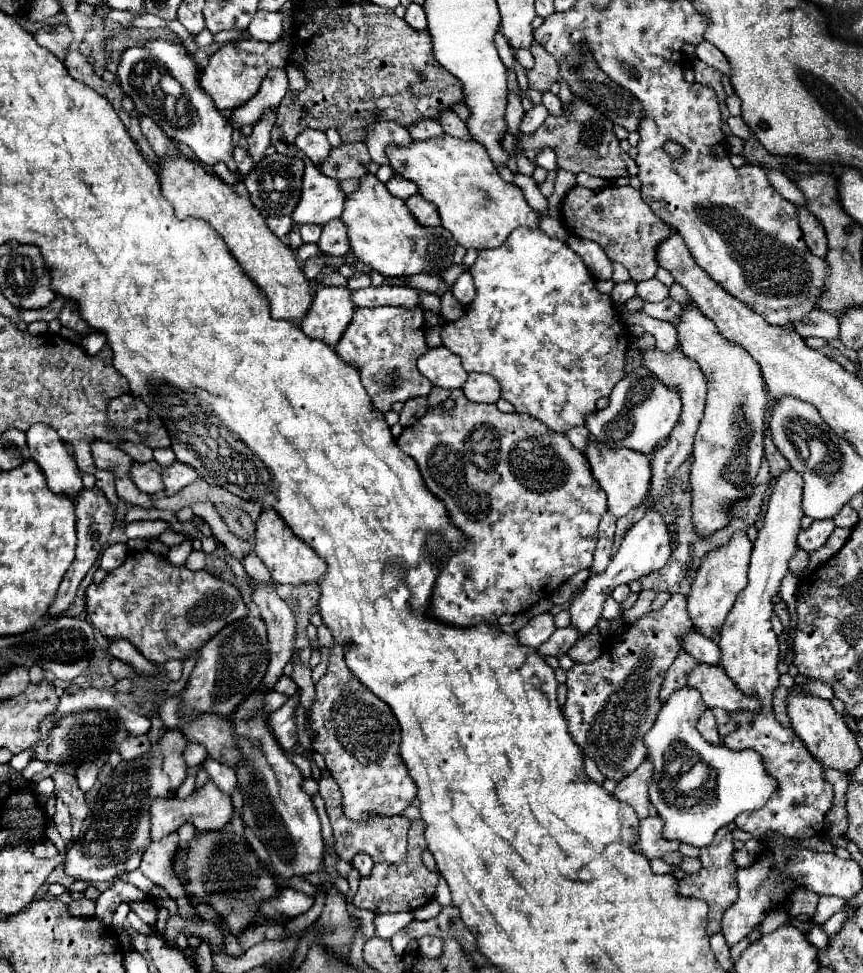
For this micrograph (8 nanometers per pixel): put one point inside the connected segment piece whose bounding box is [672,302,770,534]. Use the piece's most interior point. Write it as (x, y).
(728, 449)

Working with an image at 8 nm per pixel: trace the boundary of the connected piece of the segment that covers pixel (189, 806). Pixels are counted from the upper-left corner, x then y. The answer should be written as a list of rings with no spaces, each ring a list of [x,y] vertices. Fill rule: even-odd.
[[[210,780],[204,784],[204,788],[200,788],[198,792],[194,792],[192,796],[178,800],[178,798],[154,798],[154,802],[150,804],[150,838],[152,840],[162,840],[164,836],[176,832],[184,822],[192,822],[198,830],[218,830],[222,828],[226,822],[230,822],[232,816],[232,800],[230,796],[222,794],[216,784]]]

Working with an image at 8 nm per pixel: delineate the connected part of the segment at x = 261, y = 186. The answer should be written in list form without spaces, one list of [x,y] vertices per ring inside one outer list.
[[[272,154],[260,160],[252,172],[244,178],[252,204],[260,210],[262,216],[286,216],[292,214],[300,200],[302,190],[302,174],[304,174],[304,160],[298,156],[288,154]]]

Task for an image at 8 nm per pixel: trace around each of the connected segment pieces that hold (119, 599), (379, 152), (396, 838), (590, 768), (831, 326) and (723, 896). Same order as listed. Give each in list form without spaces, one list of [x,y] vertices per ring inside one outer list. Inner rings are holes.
[[[140,550],[138,556],[130,554],[118,570],[108,572],[100,584],[90,584],[86,590],[86,614],[90,624],[108,640],[130,640],[150,662],[156,664],[164,664],[168,658],[186,660],[206,640],[218,634],[218,630],[234,620],[244,618],[246,612],[246,604],[232,584],[212,576],[206,570],[192,572],[184,566],[172,566],[168,560],[158,560],[150,550]]]
[[[376,122],[366,138],[366,146],[368,152],[372,156],[374,162],[378,162],[380,166],[390,166],[388,158],[386,158],[386,148],[390,146],[410,146],[412,138],[408,134],[406,128],[398,126],[396,122]]]
[[[326,768],[320,772],[320,796],[326,802],[326,812],[328,812],[328,818],[332,824],[332,832],[334,832],[334,848],[342,860],[352,862],[352,858],[360,852],[370,854],[370,858],[376,864],[378,862],[398,864],[398,862],[402,862],[402,858],[406,858],[406,854],[408,854],[408,828],[410,828],[408,818],[370,814],[370,818],[366,818],[366,822],[350,822],[350,818],[346,818],[346,814],[342,810],[342,792],[338,790],[334,776]]]
[[[584,755],[584,771],[586,772],[586,776],[588,776],[588,778],[594,780],[594,782],[600,785],[603,784],[603,782],[606,780],[604,775],[600,772],[596,763],[585,755]]]
[[[824,310],[810,312],[800,324],[794,328],[802,338],[824,338],[824,340],[836,340],[840,334],[838,318]]]
[[[722,828],[716,836],[714,836],[714,842],[710,846],[704,846],[700,850],[700,860],[702,860],[702,868],[698,870],[698,874],[688,874],[682,878],[680,882],[680,888],[678,892],[682,896],[696,896],[696,898],[702,898],[706,900],[708,904],[708,934],[716,934],[720,930],[720,918],[724,914],[724,910],[736,900],[738,896],[738,884],[736,884],[736,872],[738,872],[738,866],[732,858],[734,854],[734,838],[732,838],[732,832],[728,828]]]

